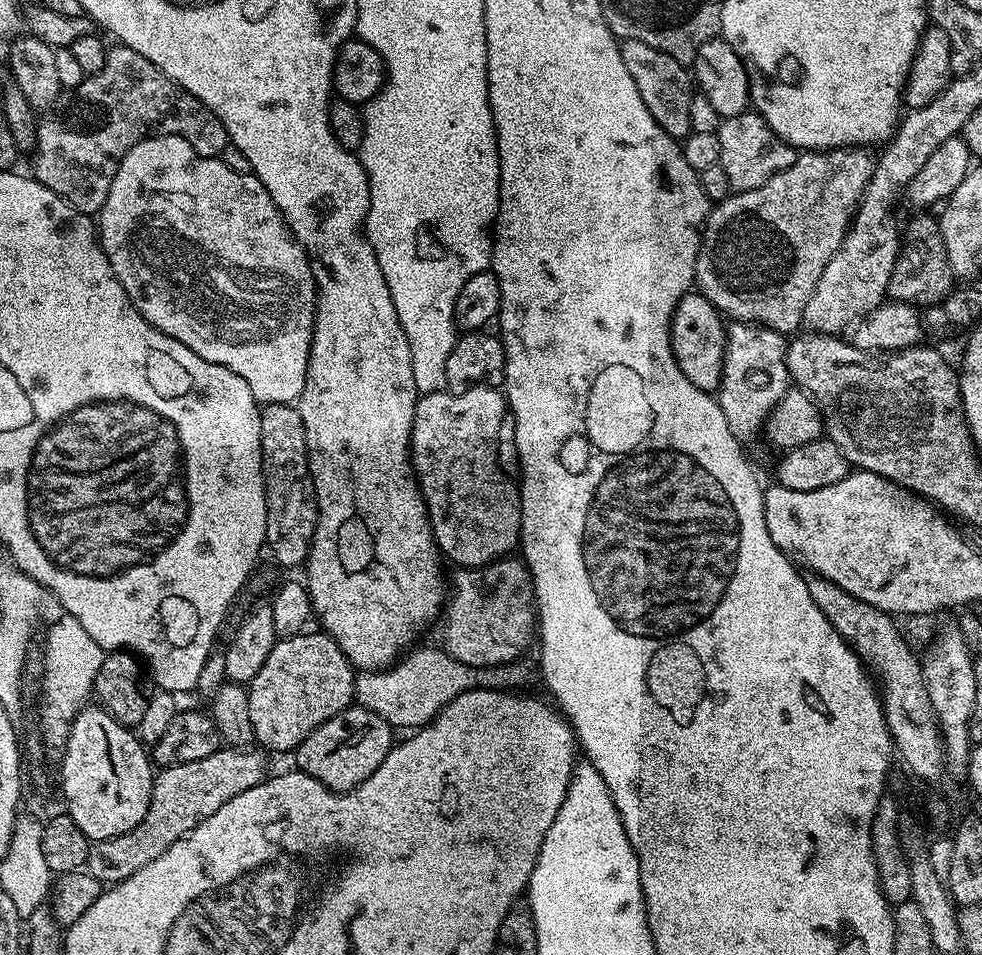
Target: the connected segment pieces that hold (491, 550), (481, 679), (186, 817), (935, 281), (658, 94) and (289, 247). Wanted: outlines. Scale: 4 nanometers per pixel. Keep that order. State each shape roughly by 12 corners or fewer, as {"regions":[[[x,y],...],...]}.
{"regions":[[[499,387],[426,392],[412,471],[441,557],[481,568],[520,542],[496,457]],[[439,647],[360,672],[355,703],[396,730],[472,688],[520,690],[524,662],[471,668]],[[224,746],[160,768],[146,818],[89,843],[120,884],[230,798],[264,783],[265,753]],[[916,214],[887,299],[940,304],[954,277],[935,215]],[[625,40],[622,62],[666,134],[692,132],[694,76],[670,54]],[[124,155],[98,239],[257,404],[306,386],[312,260],[256,176]]]}

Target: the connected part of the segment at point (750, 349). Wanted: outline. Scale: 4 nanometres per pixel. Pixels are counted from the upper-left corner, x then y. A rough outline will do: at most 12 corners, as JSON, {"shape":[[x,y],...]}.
{"shape":[[727,325],[718,399],[747,442],[788,393],[786,340]]}

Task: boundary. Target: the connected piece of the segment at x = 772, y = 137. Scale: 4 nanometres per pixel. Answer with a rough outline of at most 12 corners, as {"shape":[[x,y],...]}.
{"shape":[[755,110],[715,133],[732,192],[758,190],[797,149]]}

